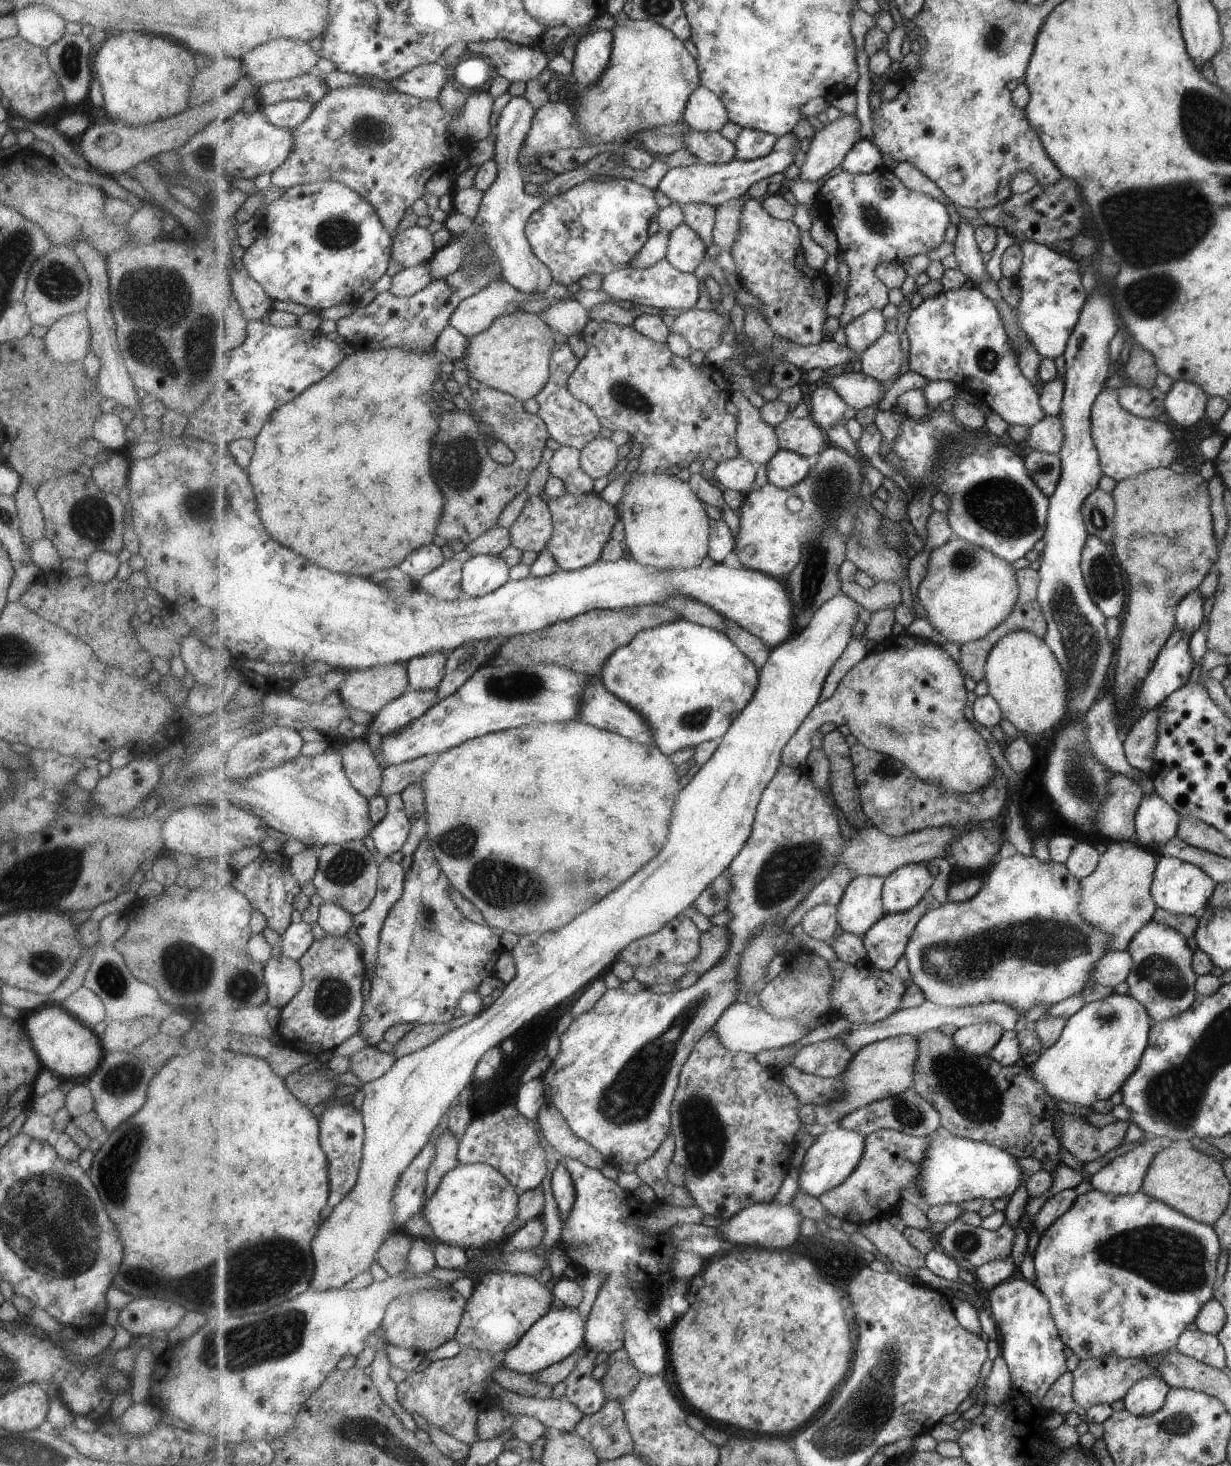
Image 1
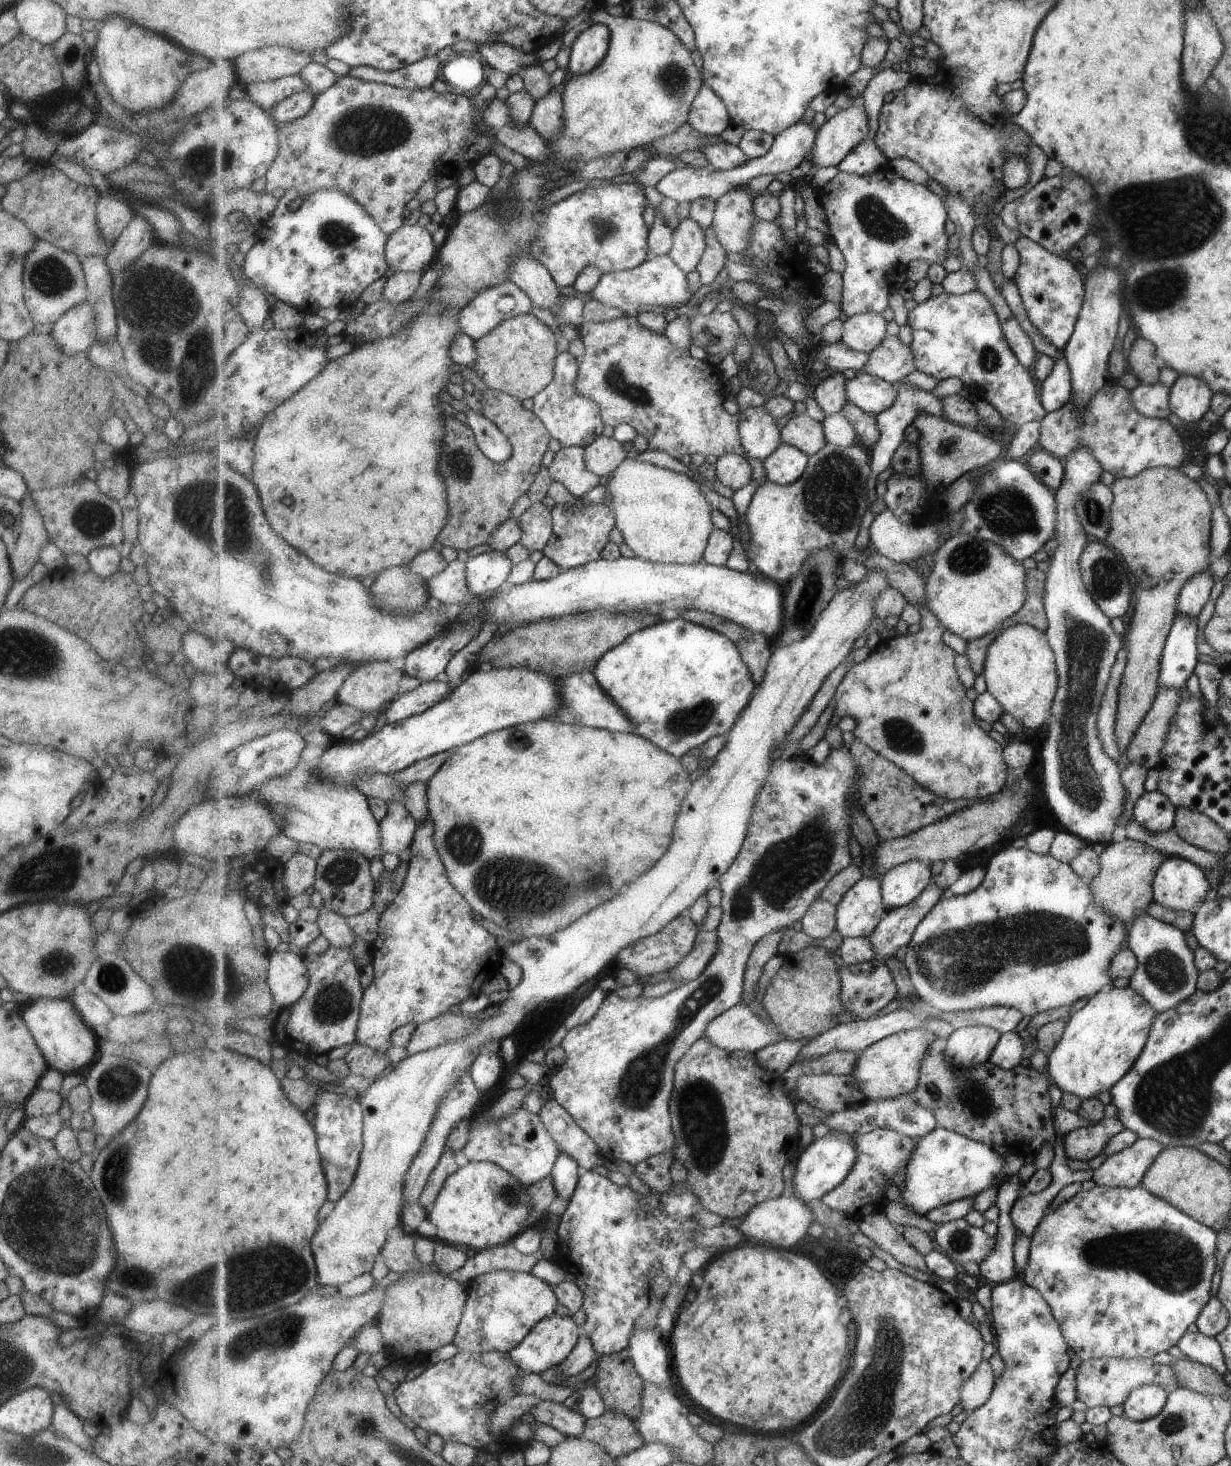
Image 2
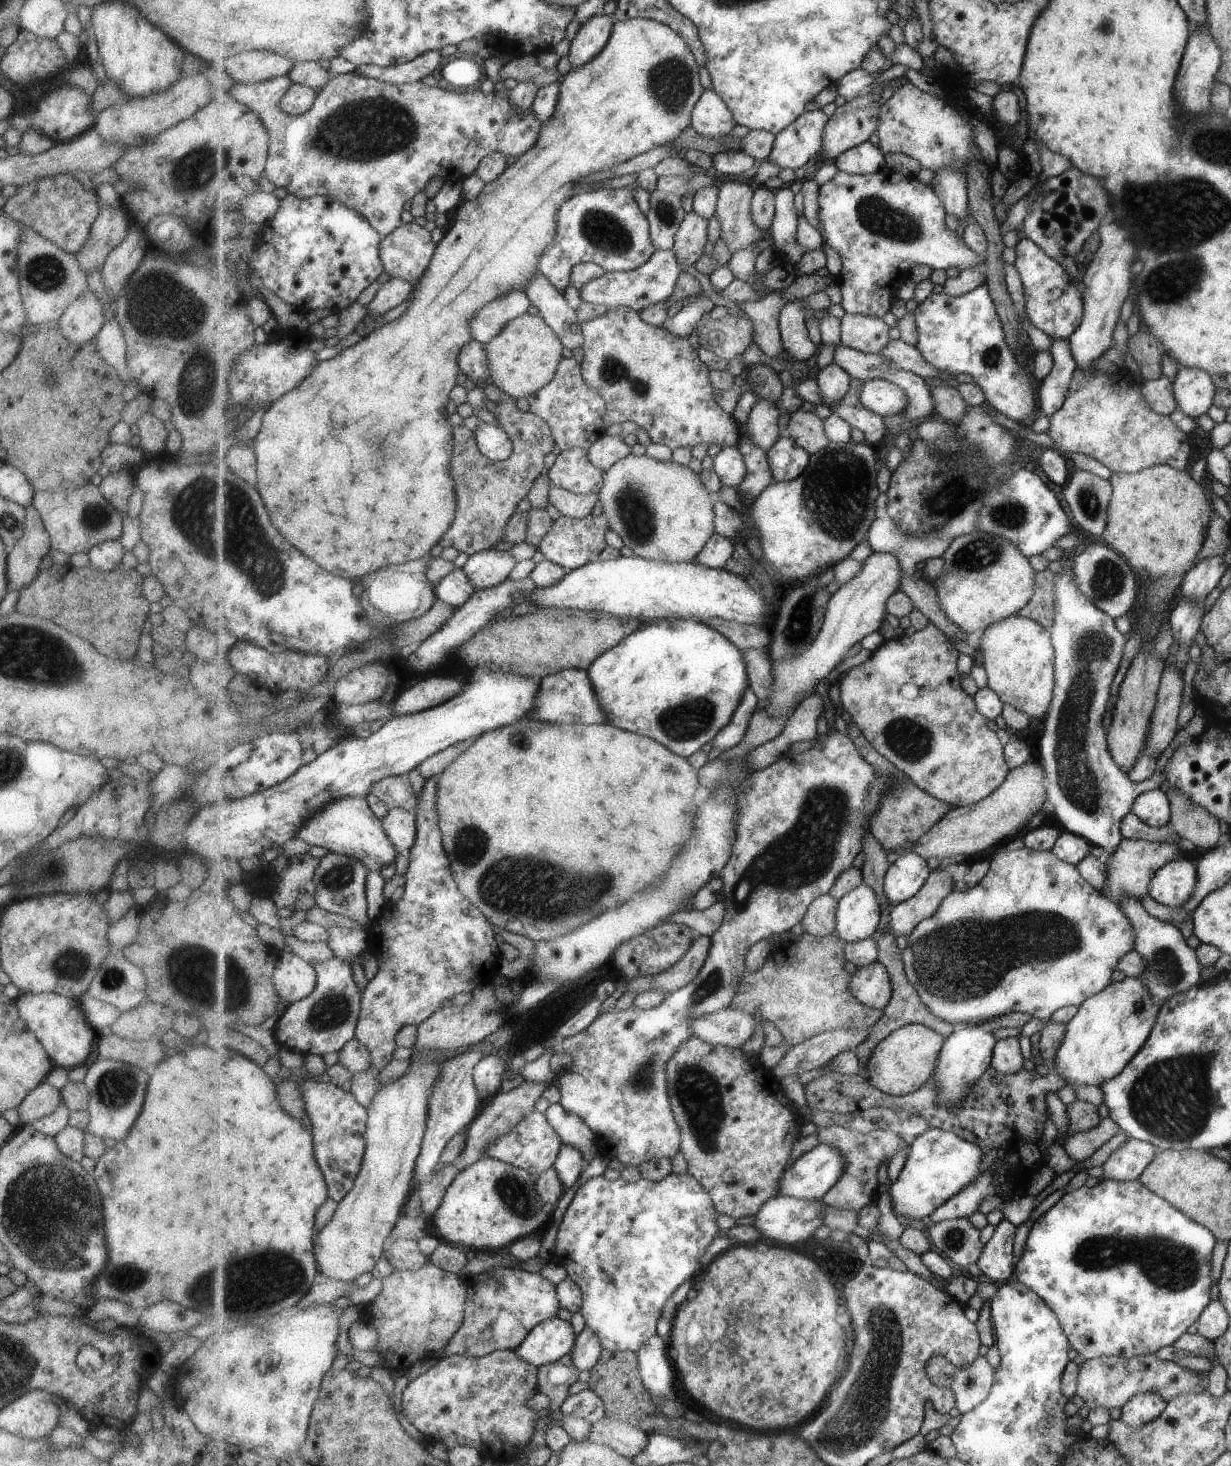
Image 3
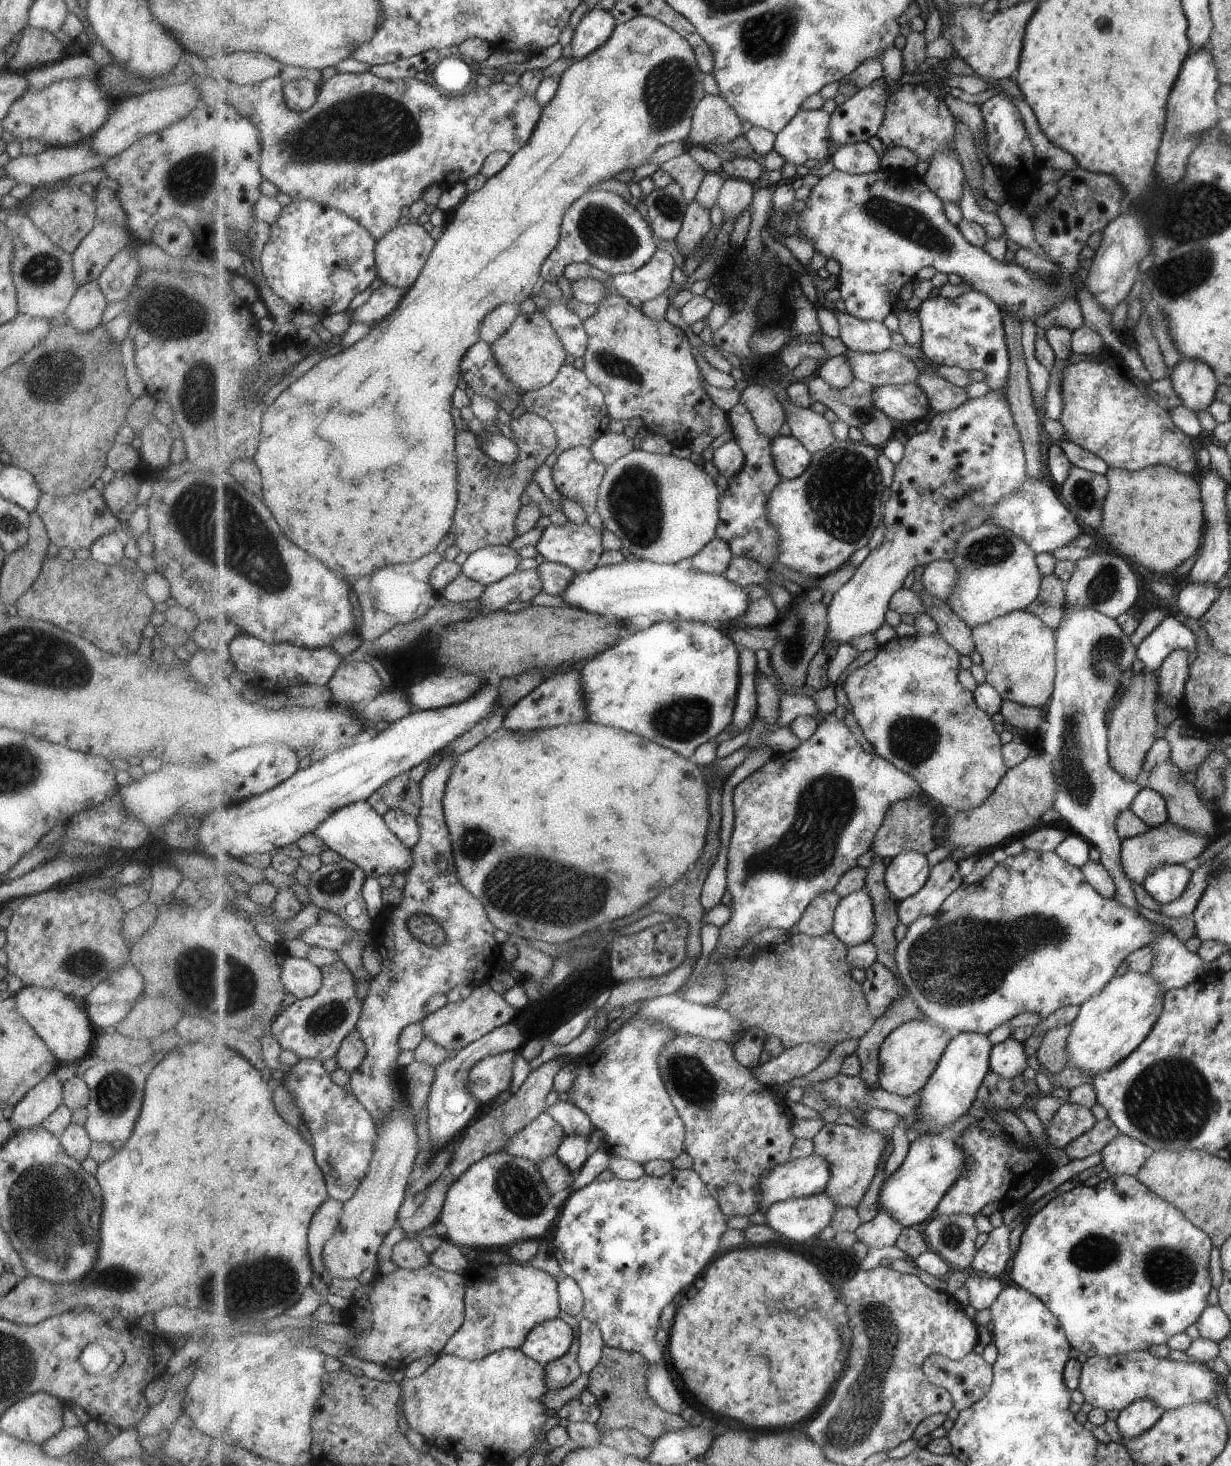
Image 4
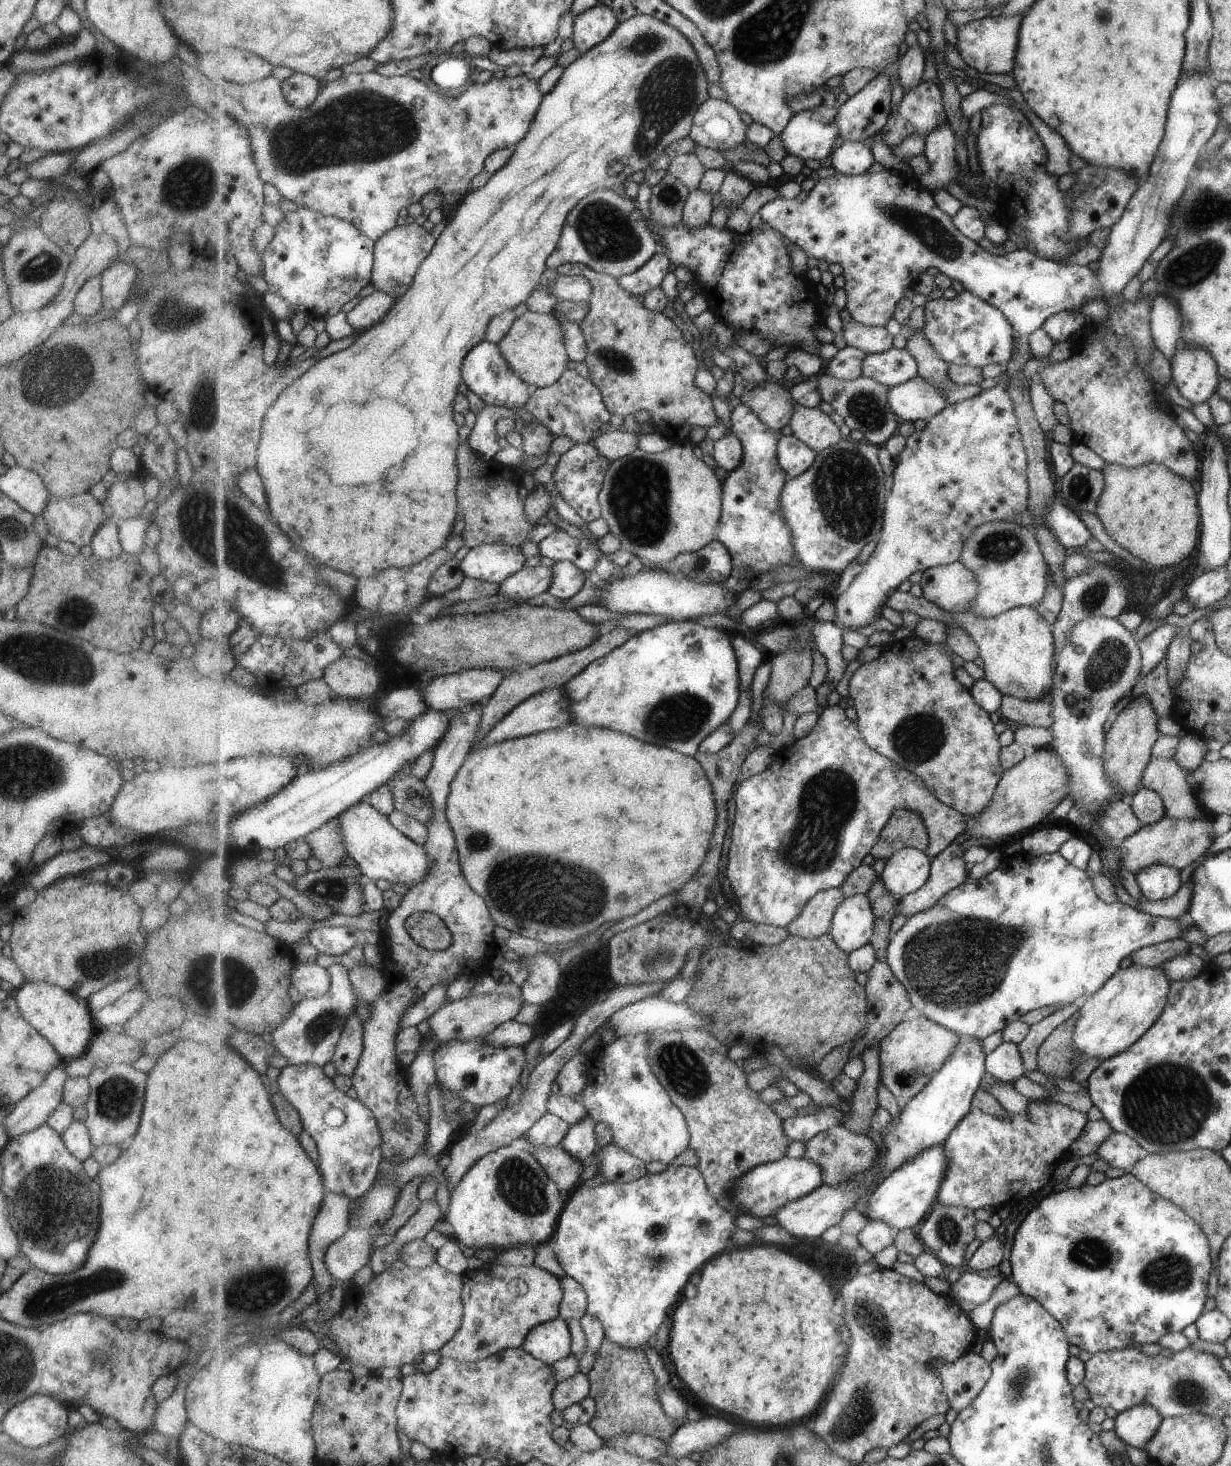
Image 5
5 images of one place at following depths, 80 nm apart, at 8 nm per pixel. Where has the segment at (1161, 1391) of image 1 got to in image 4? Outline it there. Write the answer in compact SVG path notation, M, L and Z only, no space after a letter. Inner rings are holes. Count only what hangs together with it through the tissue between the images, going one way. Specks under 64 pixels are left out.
M1145 1398L1135 1400L1134 1403L1119 1411L1119 1416L1115 1420L1118 1433L1125 1438L1135 1438L1146 1432L1147 1428L1154 1427L1164 1411L1163 1406L1153 1400Z

